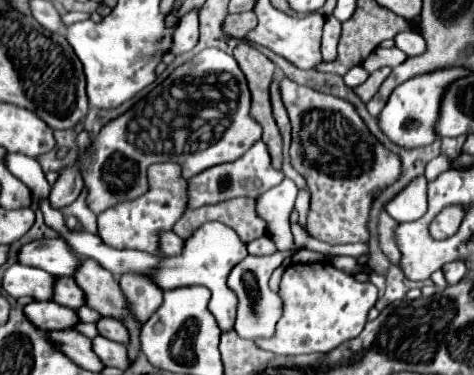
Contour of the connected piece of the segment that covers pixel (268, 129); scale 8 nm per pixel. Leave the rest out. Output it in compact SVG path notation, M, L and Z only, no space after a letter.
M249 43L237 45L233 56L247 77L247 85L251 91L251 111L249 113L263 127L263 143L269 149L271 165L275 169L281 169L281 135L275 125L271 103L269 103L269 83L273 79L275 65Z

